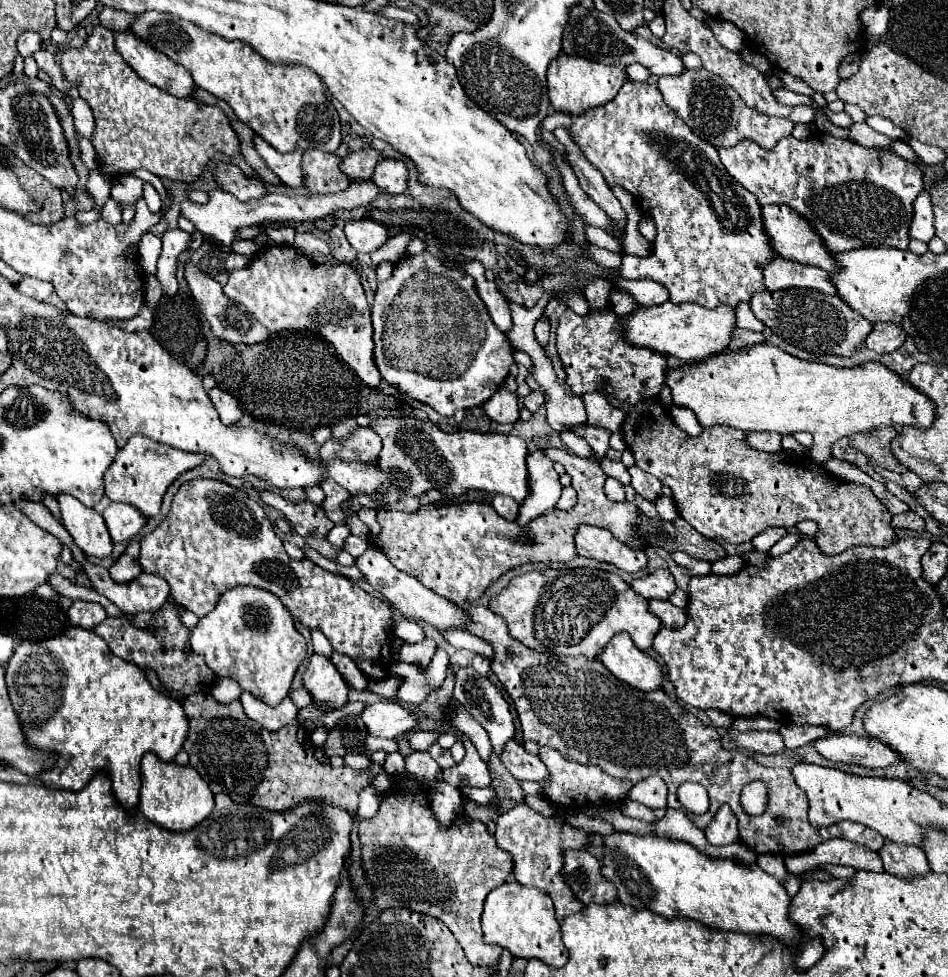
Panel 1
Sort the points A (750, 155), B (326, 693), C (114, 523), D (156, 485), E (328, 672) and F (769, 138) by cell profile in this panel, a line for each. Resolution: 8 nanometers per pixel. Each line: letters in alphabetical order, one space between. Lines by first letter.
A
B E
C
D
F

